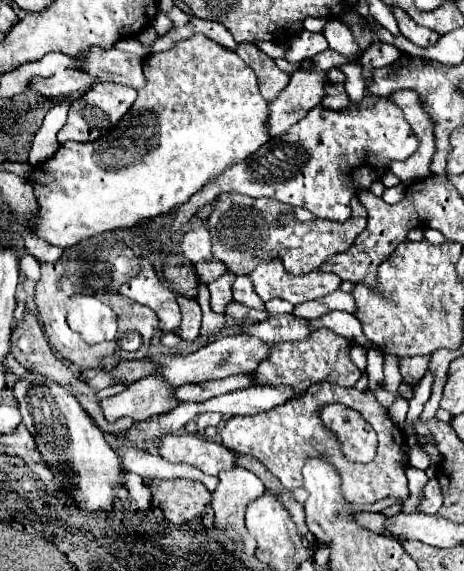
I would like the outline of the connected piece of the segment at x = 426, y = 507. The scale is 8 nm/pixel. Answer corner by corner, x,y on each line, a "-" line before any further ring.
430,479
428,485
424,487
424,499
420,503
422,513
438,513
442,507
442,487
438,479

